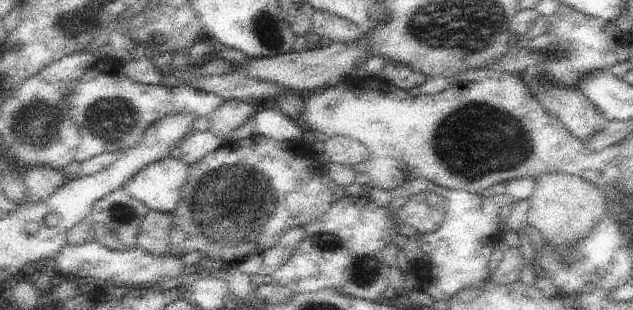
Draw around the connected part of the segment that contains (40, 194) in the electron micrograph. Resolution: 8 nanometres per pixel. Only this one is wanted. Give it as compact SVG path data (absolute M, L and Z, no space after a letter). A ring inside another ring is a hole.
M38 165L25 171L25 185L27 186L27 200L35 203L52 196L64 183L68 182L66 174L52 168L50 165Z

